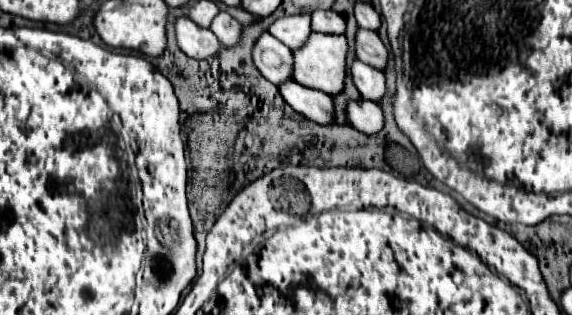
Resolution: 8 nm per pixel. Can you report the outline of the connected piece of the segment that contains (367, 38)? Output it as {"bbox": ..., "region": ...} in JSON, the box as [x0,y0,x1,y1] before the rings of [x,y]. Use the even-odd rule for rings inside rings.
{"bbox":[355,29,387,71],"region":[[[357,29],[355,33],[355,53],[361,61],[377,67],[383,71],[385,63],[387,63],[387,49],[381,43],[379,35],[375,31],[369,29]]]}

